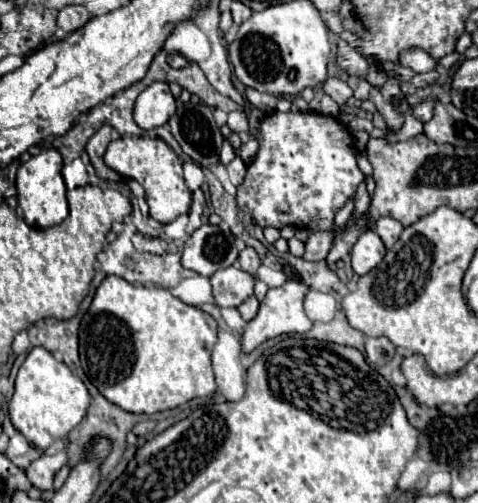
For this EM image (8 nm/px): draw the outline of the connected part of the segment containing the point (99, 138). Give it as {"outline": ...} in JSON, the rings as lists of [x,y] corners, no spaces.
{"outline":[[[111,126],[99,128],[99,130],[91,136],[91,140],[89,140],[89,144],[87,144],[87,154],[89,154],[91,164],[93,164],[93,168],[95,168],[95,172],[97,172],[99,178],[113,180],[113,182],[125,182],[125,176],[123,176],[123,174],[111,170],[111,168],[105,166],[105,162],[103,162],[103,154],[105,154],[107,144],[109,144],[109,140],[111,140],[111,130],[113,130]]]}

